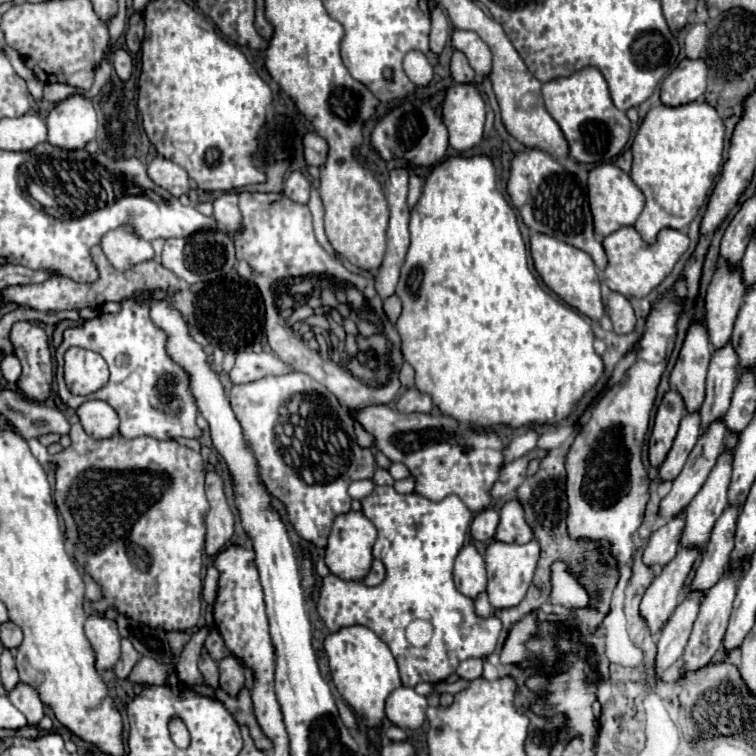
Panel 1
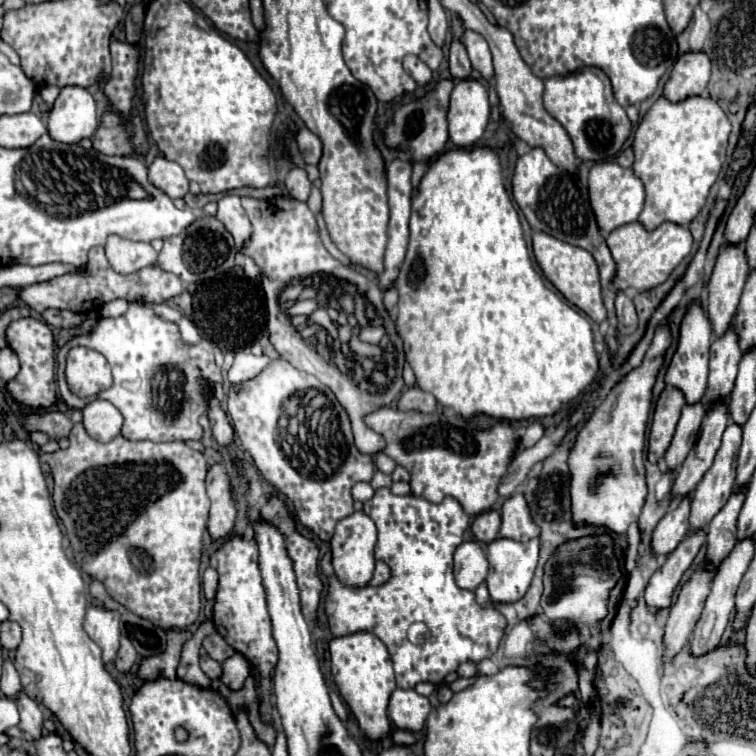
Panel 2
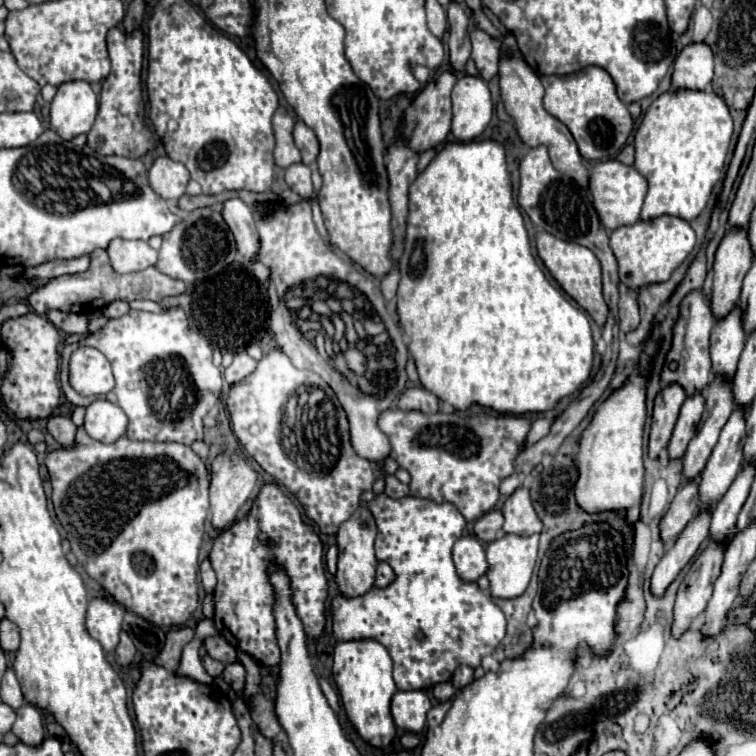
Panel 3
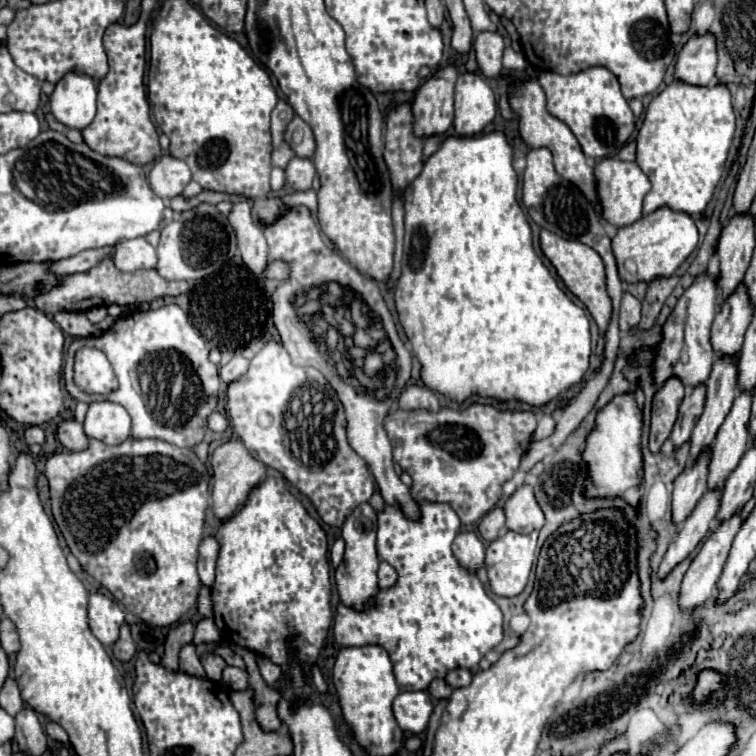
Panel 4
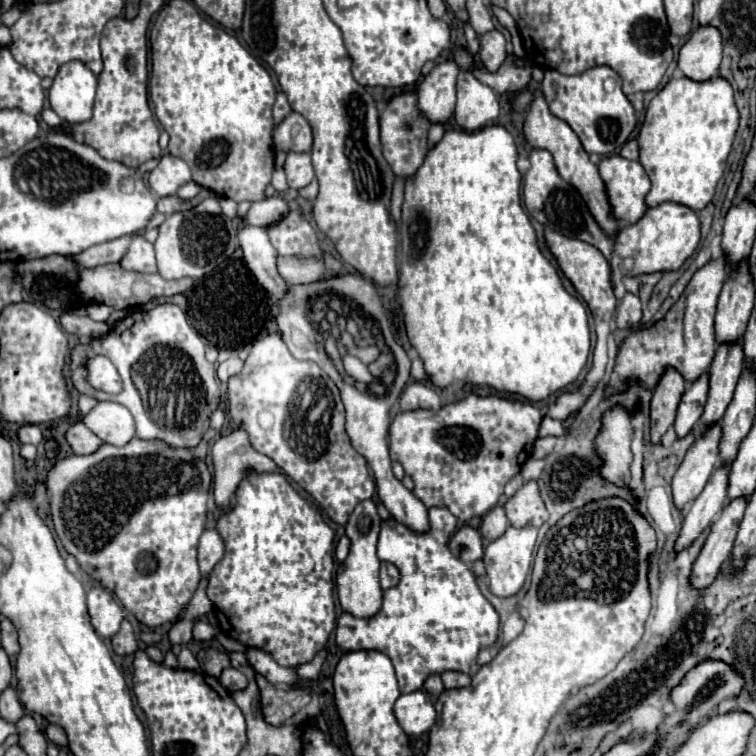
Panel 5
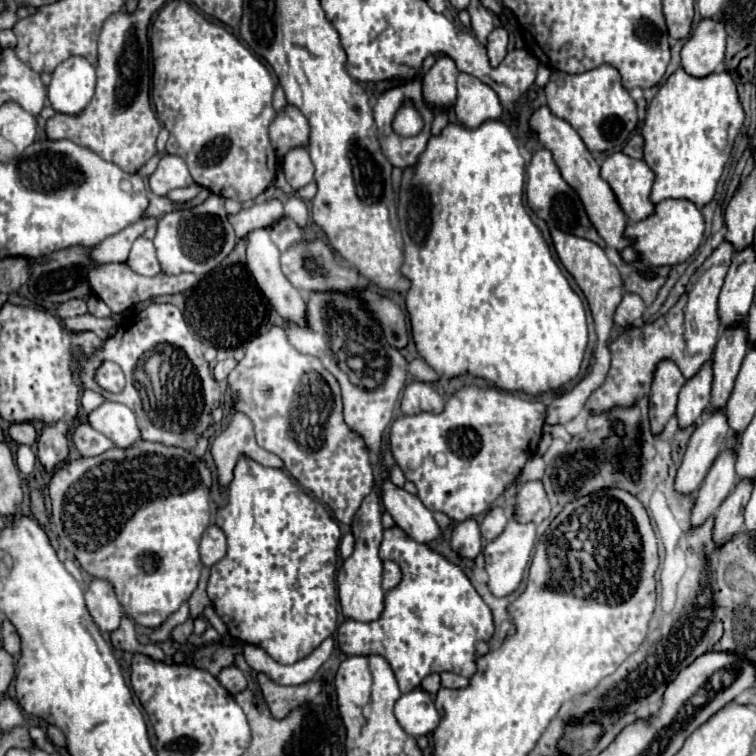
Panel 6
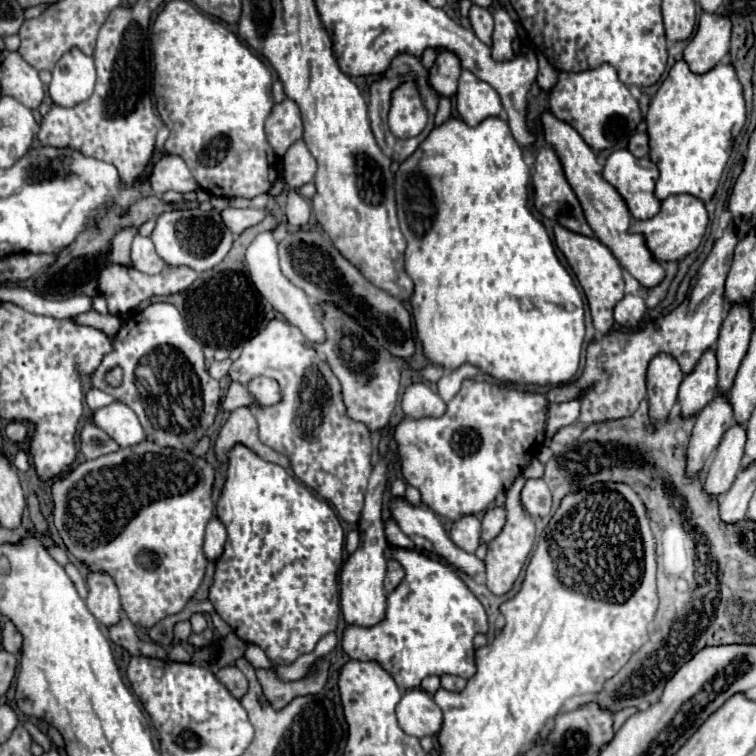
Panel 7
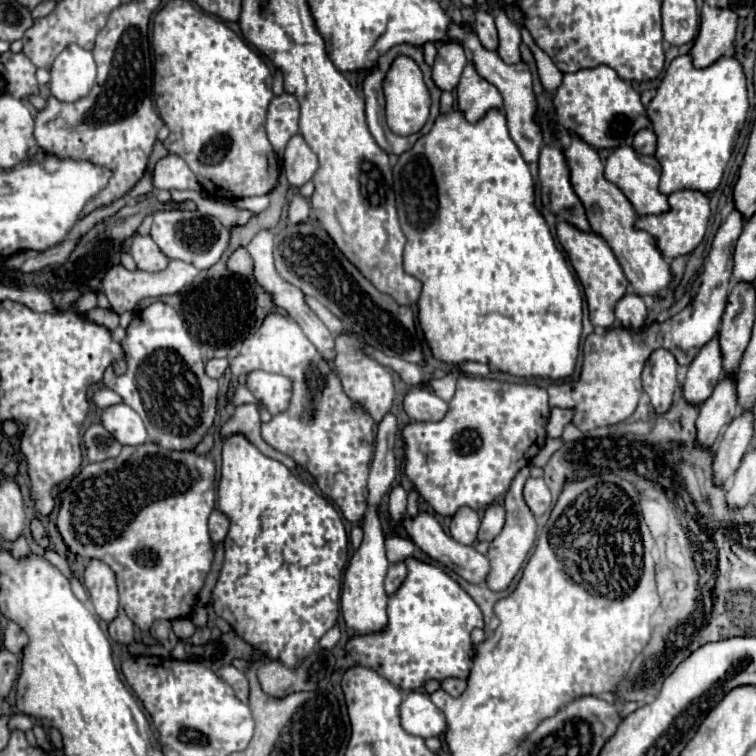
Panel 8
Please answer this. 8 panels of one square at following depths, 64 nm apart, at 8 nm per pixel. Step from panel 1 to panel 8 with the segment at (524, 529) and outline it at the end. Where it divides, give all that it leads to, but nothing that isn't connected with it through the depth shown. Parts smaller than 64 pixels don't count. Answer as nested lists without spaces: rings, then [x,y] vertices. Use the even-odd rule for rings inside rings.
[[[528,478],[524,484],[524,500],[530,506],[530,510],[534,512],[534,516],[542,516],[550,506],[552,506],[552,498],[550,498],[550,490],[546,486],[546,482],[542,478]]]

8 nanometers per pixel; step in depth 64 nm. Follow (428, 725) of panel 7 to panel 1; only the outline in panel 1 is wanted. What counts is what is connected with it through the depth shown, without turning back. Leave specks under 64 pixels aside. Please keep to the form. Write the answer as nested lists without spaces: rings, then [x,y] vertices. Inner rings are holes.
[[[400,686],[386,700],[386,716],[392,724],[400,728],[416,730],[426,718],[428,700],[414,692],[414,688]]]

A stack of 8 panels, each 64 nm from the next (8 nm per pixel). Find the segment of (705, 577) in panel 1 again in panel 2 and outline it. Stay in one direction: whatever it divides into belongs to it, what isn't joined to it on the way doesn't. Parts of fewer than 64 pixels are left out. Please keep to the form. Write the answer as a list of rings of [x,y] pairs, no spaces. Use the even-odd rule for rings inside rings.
[[[746,488],[744,492],[732,492],[724,508],[720,508],[720,512],[712,518],[712,524],[708,524],[706,528],[708,530],[706,560],[710,560],[712,566],[720,566],[720,562],[732,552],[738,540],[736,538],[736,518],[744,504],[744,496],[746,496]]]

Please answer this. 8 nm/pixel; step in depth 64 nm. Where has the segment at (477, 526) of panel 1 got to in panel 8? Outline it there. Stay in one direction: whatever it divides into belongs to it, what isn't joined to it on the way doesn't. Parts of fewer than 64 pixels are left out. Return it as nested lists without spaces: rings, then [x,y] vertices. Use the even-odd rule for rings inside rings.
[[[492,504],[486,508],[480,530],[478,530],[478,540],[494,540],[500,530],[504,528],[504,518],[506,518],[506,510],[500,504]]]

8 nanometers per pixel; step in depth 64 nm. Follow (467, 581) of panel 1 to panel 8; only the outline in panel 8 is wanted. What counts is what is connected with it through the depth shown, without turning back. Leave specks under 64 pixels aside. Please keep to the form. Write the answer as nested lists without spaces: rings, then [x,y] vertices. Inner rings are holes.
[[[460,508],[450,522],[450,534],[462,544],[476,544],[476,532],[480,528],[480,514],[474,508]]]

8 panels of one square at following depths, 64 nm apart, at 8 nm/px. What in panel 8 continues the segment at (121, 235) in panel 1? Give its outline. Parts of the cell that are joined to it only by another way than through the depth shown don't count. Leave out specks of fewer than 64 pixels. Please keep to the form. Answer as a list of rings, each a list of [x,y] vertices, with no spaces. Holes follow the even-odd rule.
[[[134,234],[134,240],[132,240],[132,250],[130,250],[134,262],[138,264],[140,270],[146,270],[146,272],[160,272],[168,266],[168,258],[160,252],[160,248],[156,246],[156,242],[150,238],[150,236],[140,236],[140,234]]]

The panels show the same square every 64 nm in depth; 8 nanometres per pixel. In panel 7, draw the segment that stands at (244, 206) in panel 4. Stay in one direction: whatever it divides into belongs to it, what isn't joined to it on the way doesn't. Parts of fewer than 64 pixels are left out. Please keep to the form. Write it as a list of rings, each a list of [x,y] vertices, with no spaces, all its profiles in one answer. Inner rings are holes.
[[[272,232],[258,234],[254,238],[254,242],[248,246],[248,250],[246,250],[246,268],[250,272],[250,278],[252,278],[254,286],[256,286],[256,290],[262,294],[262,298],[268,300],[274,306],[274,310],[278,310],[290,324],[298,326],[302,330],[302,334],[306,336],[308,342],[314,342],[314,344],[326,342],[326,332],[324,332],[322,320],[314,312],[312,302],[308,300],[308,296],[300,288],[296,288],[280,272],[280,266],[278,266],[278,244],[276,244]]]

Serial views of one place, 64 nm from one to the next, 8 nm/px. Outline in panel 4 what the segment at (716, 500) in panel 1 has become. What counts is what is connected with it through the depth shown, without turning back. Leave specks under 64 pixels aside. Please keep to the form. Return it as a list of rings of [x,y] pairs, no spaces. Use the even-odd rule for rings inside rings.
[[[742,390],[732,410],[728,412],[716,440],[712,444],[712,464],[708,474],[708,488],[724,488],[728,474],[738,466],[746,446],[748,446],[748,422],[750,422],[752,392]]]

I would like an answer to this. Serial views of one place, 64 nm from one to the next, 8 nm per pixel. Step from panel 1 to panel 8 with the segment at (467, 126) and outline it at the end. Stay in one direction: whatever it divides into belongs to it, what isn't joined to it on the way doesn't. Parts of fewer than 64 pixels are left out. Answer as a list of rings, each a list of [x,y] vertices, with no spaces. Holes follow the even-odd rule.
[[[474,64],[464,68],[464,74],[456,88],[458,108],[466,114],[470,122],[480,120],[490,108],[502,108],[502,96],[494,84],[484,80]]]

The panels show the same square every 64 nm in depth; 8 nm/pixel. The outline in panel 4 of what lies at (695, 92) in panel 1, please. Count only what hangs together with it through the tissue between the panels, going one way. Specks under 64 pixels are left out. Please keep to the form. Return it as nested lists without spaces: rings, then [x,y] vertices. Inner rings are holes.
[[[710,32],[694,34],[678,54],[676,78],[696,86],[710,86],[716,82],[716,36]]]

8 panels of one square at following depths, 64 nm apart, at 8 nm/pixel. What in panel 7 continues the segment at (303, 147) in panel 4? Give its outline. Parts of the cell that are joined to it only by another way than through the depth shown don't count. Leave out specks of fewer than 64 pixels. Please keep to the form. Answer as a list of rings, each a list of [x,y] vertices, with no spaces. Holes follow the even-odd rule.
[[[284,98],[280,104],[274,104],[266,120],[266,136],[274,152],[278,156],[284,156],[288,146],[300,140],[302,134],[304,134],[304,126],[298,104],[290,98]]]

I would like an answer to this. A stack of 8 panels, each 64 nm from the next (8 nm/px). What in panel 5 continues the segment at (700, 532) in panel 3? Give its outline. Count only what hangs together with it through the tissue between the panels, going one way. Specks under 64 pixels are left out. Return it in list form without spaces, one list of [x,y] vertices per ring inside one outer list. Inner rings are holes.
[[[726,464],[714,468],[708,484],[704,486],[704,492],[700,492],[700,496],[692,500],[692,504],[688,506],[684,526],[676,540],[674,550],[682,550],[690,546],[696,540],[696,536],[706,526],[712,524],[718,510],[724,508],[724,504],[728,502],[728,472],[730,468]]]

